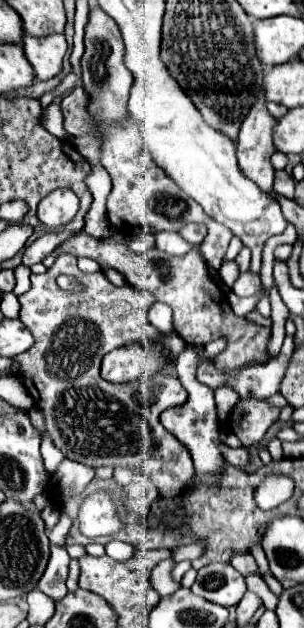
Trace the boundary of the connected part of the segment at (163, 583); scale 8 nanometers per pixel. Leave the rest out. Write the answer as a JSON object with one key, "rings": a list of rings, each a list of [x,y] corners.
{"rings":[[[162,560],[156,570],[152,572],[152,586],[162,594],[168,596],[172,592],[176,592],[180,588],[180,584],[172,578],[172,568],[174,568],[174,560]]]}

